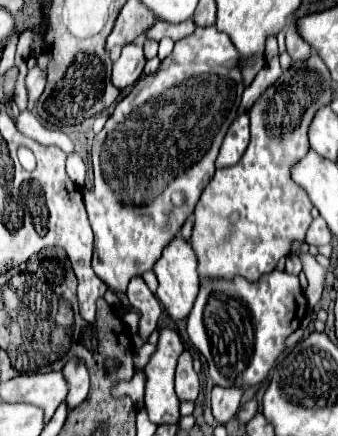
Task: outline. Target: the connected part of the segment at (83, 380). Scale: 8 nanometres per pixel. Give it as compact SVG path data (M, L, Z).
M72 359L70 363L62 369L64 379L68 381L68 397L66 397L66 405L68 407L76 407L80 405L86 395L88 395L88 387L90 387L90 379L88 379L88 369L82 361Z

